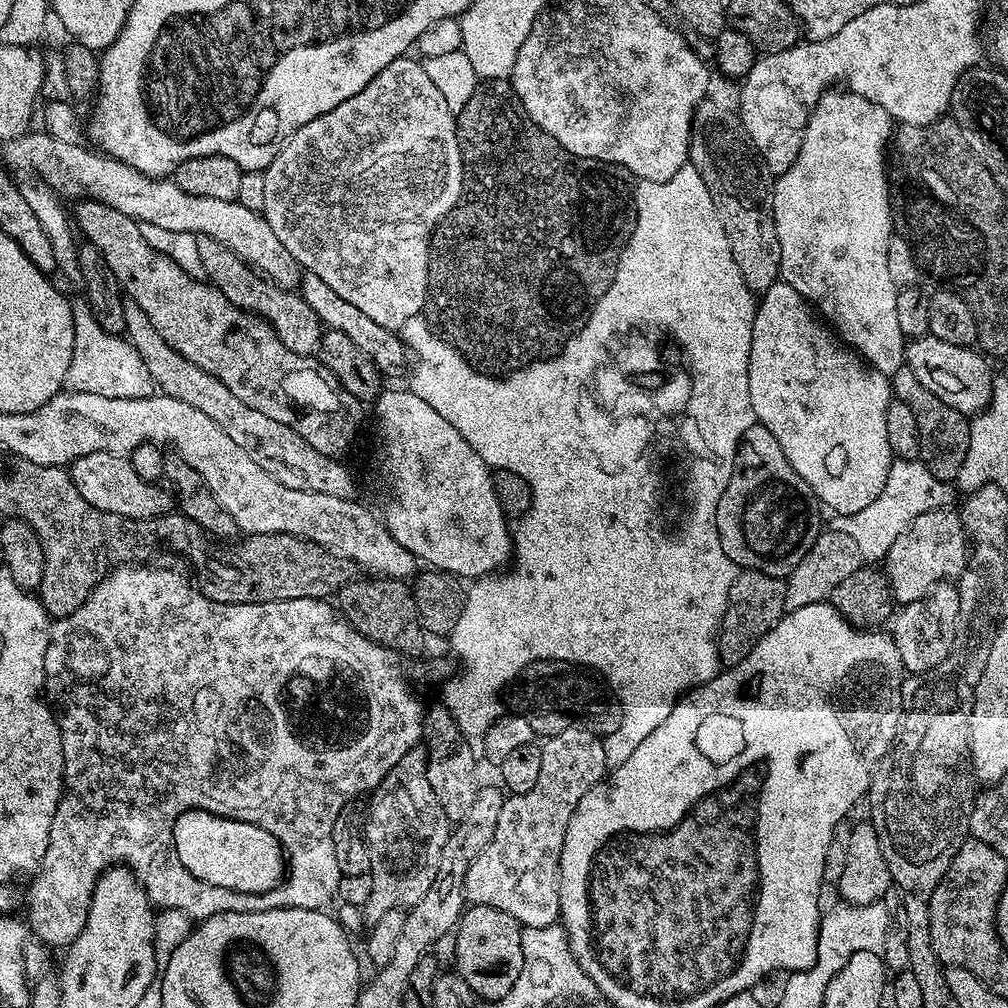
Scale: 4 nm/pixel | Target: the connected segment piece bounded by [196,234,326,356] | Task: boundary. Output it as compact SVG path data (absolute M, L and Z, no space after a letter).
M203 234L196 236L198 242L198 258L202 258L204 276L217 288L230 298L239 308L247 312L255 312L257 316L263 316L264 320L275 330L282 346L286 350L294 350L294 354L311 356L319 353L320 339L326 331L321 324L318 314L310 310L304 297L292 290L285 290L269 280L267 276L251 268L237 252L232 252L225 244Z

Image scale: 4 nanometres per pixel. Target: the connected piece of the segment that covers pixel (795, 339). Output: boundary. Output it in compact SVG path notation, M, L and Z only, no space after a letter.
M779 279L775 284L771 284L759 297L754 326L752 327L748 373L750 374L750 406L752 407L753 417L762 426L766 426L766 430L770 430L770 434L774 434L774 438L778 438L778 446L782 446L782 454L786 454L790 466L794 466L794 470L798 470L798 474L807 482L810 490L814 490L816 499L820 501L825 509L830 508L829 510L833 513L842 515L855 514L878 498L882 488L886 486L886 476L894 459L890 450L890 441L886 438L886 410L894 399L889 377L884 376L877 368L860 359L836 335L835 331L817 315L804 296L798 294L798 290L794 290L794 286L790 286L784 280Z

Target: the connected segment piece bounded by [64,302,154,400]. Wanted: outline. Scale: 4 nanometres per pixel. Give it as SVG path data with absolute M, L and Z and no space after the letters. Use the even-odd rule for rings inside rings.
M87 303L72 304L74 318L74 354L70 354L70 370L64 379L67 391L102 394L110 398L146 398L153 395L154 385L146 362L123 335L115 336L102 330Z

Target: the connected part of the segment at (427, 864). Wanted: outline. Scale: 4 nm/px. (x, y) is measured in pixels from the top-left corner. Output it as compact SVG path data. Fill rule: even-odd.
M423 747L412 748L401 760L382 778L378 787L372 789L370 799L366 804L366 819L364 821L364 840L370 850L370 862L374 890L370 894L370 902L363 906L365 916L375 922L382 914L390 914L395 908L404 910L417 904L430 890L430 882L434 882L434 874L438 874L438 862L442 859L442 849L446 846L446 838L450 831L450 821L446 810L436 797L436 791L426 778L428 758Z

